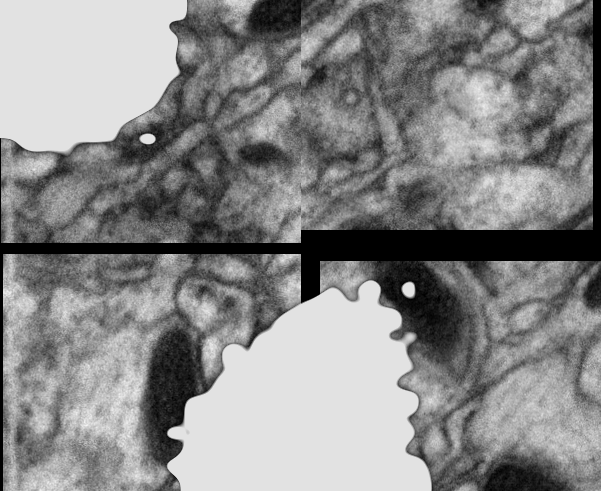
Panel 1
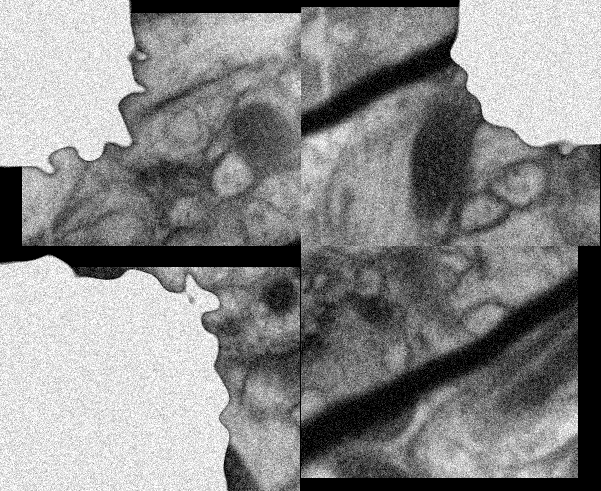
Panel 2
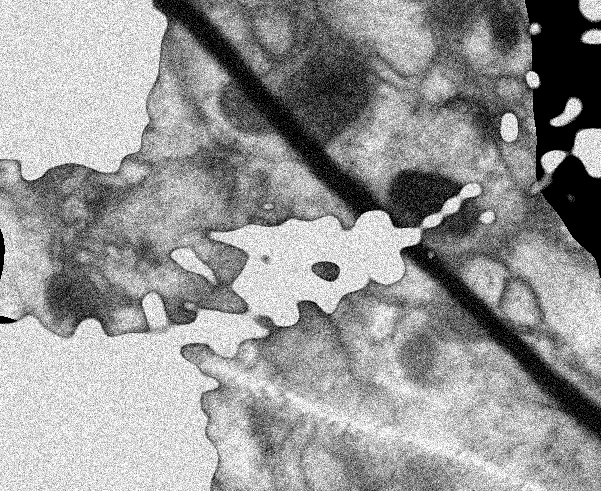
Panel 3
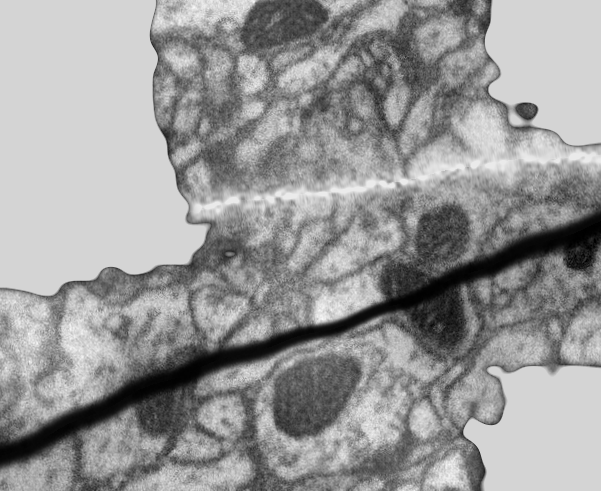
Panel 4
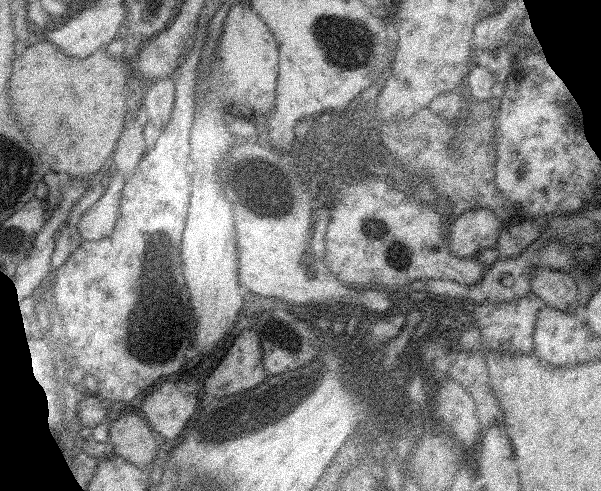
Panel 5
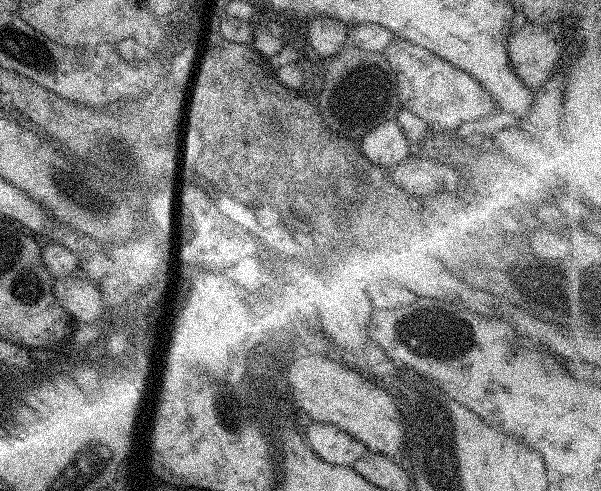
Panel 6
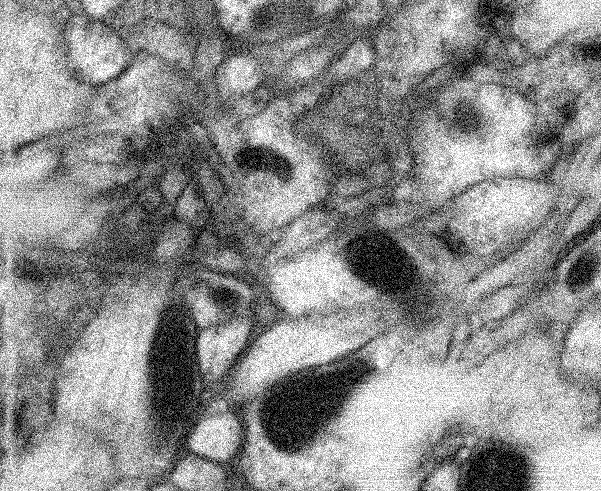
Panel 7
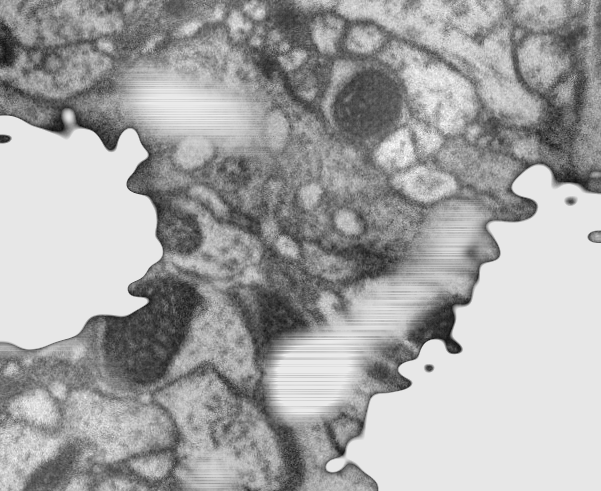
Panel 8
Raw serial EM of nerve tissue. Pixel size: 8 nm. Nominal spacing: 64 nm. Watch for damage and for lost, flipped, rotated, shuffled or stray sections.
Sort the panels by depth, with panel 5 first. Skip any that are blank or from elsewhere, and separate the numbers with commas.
5, 7, 1, 4, 3, 2, 6, 8

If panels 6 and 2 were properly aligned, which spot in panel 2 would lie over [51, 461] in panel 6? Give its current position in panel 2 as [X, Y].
[255, 461]

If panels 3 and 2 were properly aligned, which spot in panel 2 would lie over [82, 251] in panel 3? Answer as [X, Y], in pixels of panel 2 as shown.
[326, 279]

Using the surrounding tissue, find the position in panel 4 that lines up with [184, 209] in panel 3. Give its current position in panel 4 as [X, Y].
[347, 151]

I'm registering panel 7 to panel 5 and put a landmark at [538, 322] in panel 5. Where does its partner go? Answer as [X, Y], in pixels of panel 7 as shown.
[126, 66]

